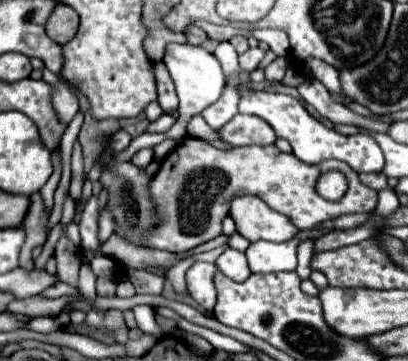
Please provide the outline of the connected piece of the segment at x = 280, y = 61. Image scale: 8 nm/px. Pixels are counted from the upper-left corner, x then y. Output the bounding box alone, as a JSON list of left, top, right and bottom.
[264,56,288,80]

